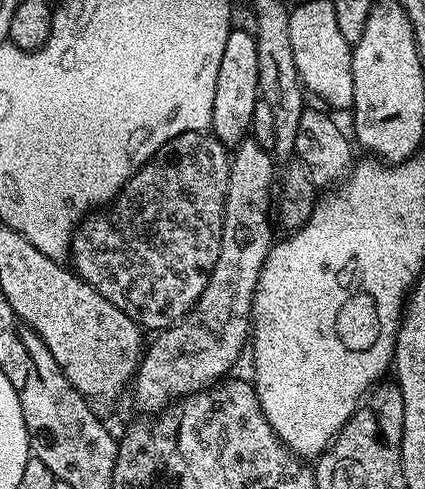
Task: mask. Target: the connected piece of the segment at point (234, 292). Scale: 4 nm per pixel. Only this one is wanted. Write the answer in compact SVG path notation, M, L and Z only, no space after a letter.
M251 139L244 140L240 145L235 146L234 152L230 157L228 166L228 190L226 191L226 207L224 208L224 218L222 219L222 247L218 255L218 263L214 263L214 267L210 271L210 279L206 283L206 287L202 291L202 295L196 300L191 311L182 319L178 319L168 329L161 329L155 334L156 337L152 341L152 346L143 350L140 358L140 365L134 374L134 389L136 385L136 405L140 409L145 409L148 415L156 415L161 411L167 410L168 406L179 401L181 397L188 397L192 393L199 393L201 389L207 388L209 385L223 378L229 372L228 368L235 363L240 357L240 352L245 352L246 346L250 341L250 322L252 319L252 300L256 294L256 284L260 278L260 269L264 266L264 260L268 254L268 250L272 245L272 225L274 229L274 186L278 181L278 165L274 160L271 152L264 149Z

